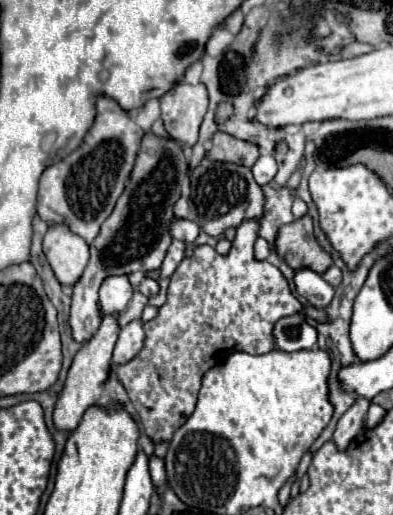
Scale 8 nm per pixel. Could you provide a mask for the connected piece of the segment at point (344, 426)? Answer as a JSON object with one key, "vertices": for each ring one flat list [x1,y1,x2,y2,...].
{"vertices":[[357,398,357,402,339,418,337,422,337,428,333,432,333,444,341,450,347,450,349,442,361,434,361,426,365,422,365,414,367,414,367,408,369,408,369,400,365,398]]}

